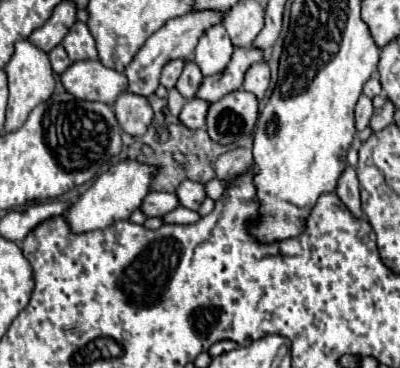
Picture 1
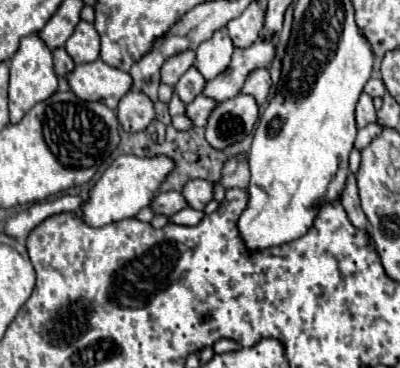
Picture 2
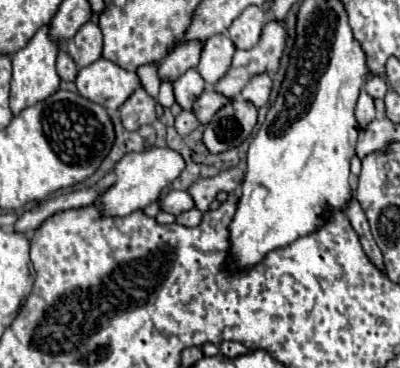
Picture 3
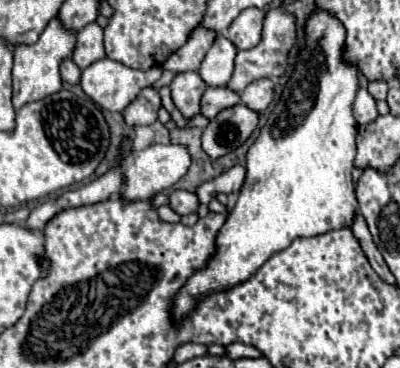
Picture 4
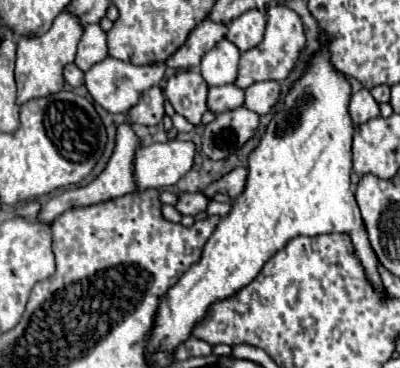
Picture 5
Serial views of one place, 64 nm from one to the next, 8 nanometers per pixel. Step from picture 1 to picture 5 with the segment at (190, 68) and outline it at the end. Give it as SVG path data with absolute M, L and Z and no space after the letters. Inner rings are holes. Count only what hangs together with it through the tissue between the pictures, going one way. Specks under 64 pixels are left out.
M176 72L168 78L164 94L180 116L184 116L194 126L202 126L202 114L208 108L208 84L204 84L200 72Z

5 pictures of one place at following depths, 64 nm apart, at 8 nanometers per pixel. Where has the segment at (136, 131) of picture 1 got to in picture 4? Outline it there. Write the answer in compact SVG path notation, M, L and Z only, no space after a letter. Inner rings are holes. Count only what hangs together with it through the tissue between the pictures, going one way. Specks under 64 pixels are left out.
M142 90L138 98L122 112L126 124L138 126L138 124L154 124L158 120L158 110L162 108L158 90Z

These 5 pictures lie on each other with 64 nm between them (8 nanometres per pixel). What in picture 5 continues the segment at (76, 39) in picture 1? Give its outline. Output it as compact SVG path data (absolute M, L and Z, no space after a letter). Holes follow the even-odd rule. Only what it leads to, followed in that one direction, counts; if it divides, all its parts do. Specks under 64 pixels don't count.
M88 24L84 28L82 40L78 44L76 52L76 66L86 72L100 60L108 58L108 46L106 46L106 32L98 24Z

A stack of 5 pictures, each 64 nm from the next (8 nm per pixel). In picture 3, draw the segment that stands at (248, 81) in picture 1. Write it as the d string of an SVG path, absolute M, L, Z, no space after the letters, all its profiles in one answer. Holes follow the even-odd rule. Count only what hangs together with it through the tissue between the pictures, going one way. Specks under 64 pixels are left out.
M258 74L246 84L246 88L242 90L242 98L252 102L256 108L262 108L270 98L270 90L272 90L272 78L268 74Z

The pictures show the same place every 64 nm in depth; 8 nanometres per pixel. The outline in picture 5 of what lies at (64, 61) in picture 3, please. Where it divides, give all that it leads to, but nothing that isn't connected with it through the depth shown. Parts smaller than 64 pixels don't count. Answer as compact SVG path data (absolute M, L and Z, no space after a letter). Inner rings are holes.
M68 64L64 68L64 80L72 86L72 88L78 88L84 84L84 72L76 66L76 64Z

